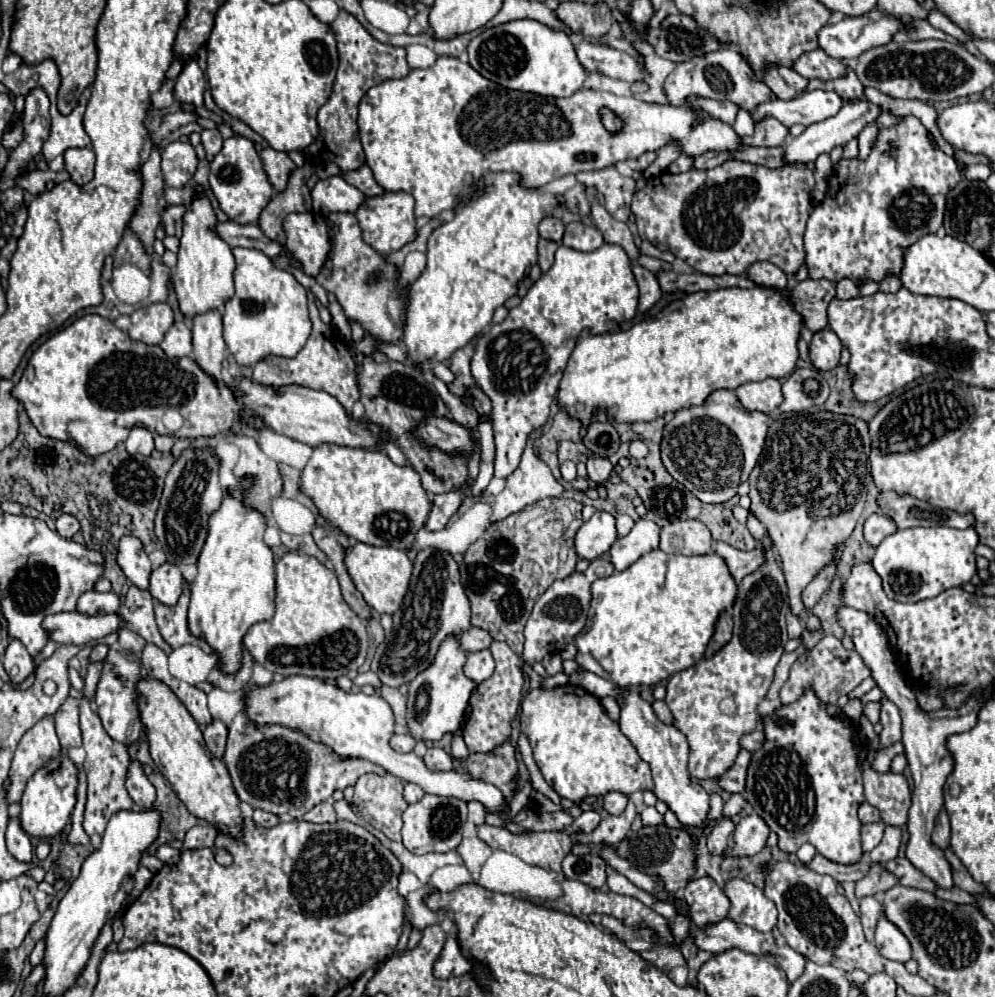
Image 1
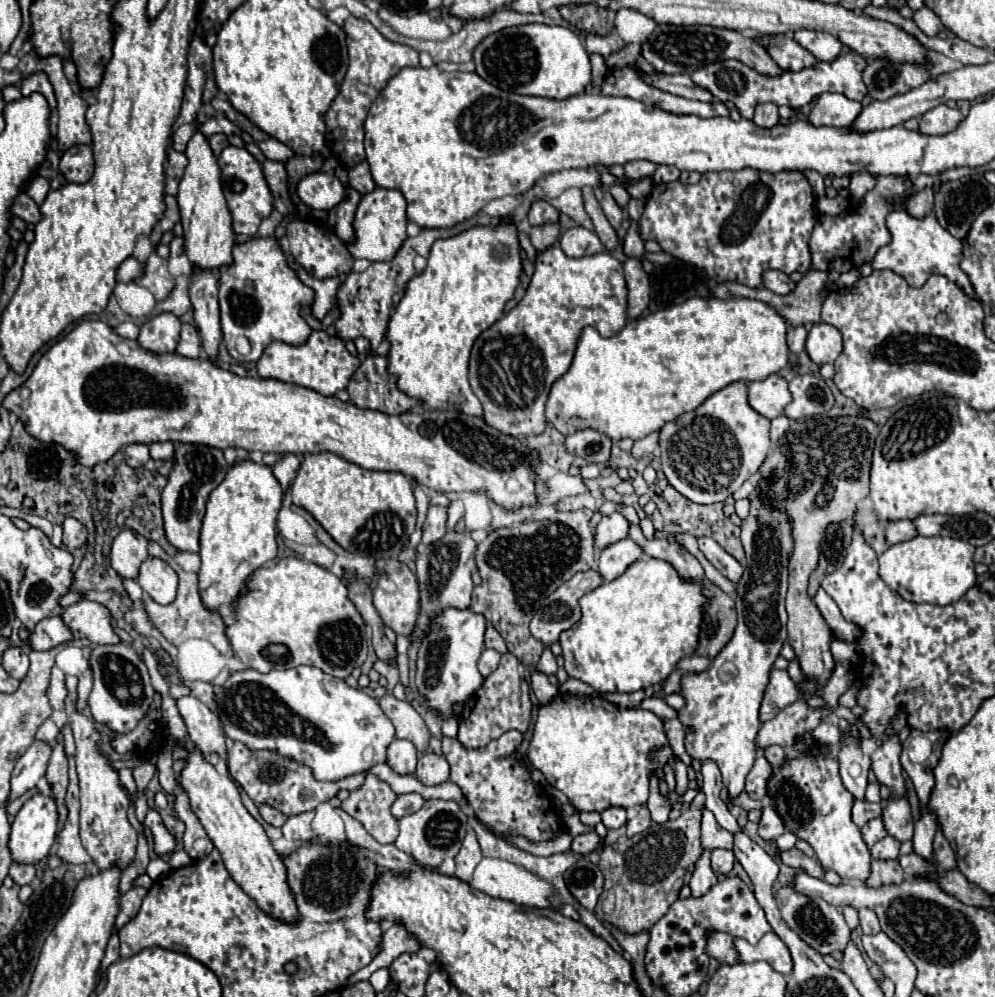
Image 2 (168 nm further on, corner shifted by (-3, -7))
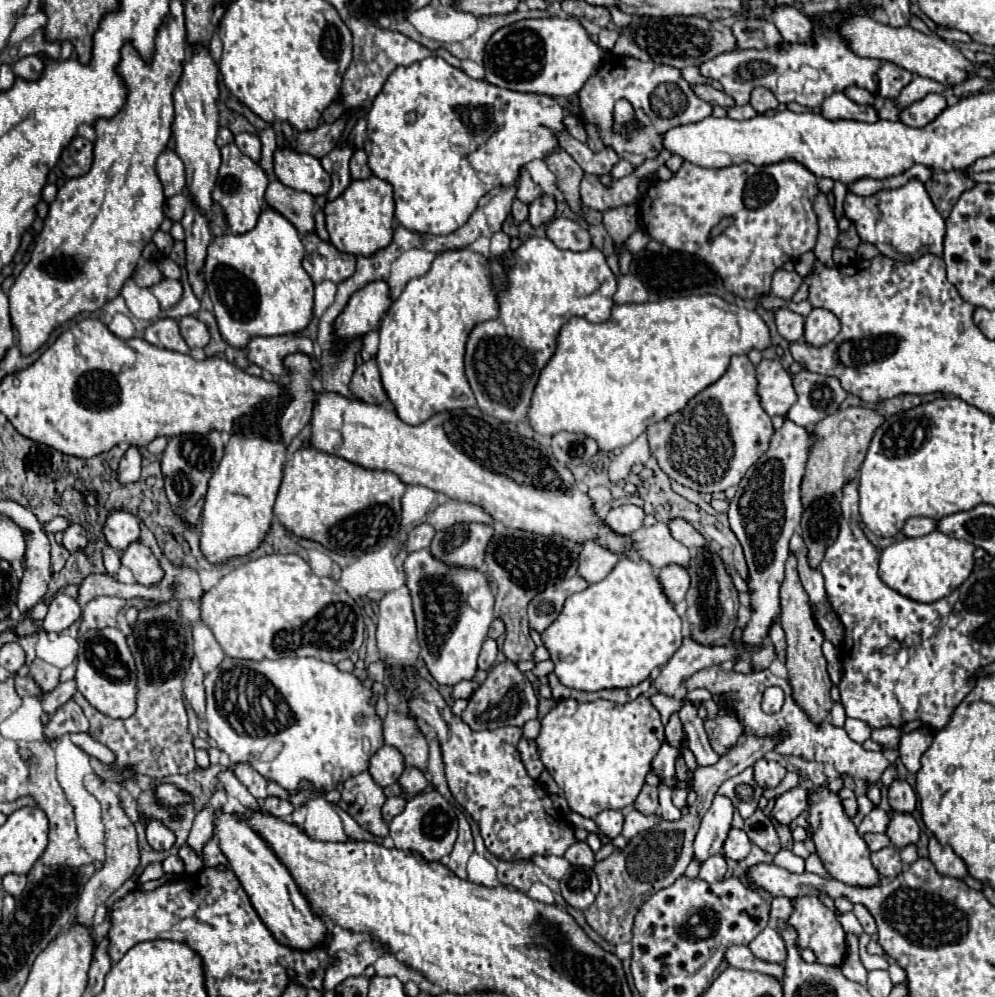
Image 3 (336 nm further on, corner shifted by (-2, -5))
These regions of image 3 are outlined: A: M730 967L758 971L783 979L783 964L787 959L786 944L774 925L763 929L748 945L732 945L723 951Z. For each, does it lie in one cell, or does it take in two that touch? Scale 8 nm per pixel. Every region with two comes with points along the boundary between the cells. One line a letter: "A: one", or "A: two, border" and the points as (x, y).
A: two, border (748, 945), (749, 950), (756, 957), (767, 962), (775, 962), (782, 965)

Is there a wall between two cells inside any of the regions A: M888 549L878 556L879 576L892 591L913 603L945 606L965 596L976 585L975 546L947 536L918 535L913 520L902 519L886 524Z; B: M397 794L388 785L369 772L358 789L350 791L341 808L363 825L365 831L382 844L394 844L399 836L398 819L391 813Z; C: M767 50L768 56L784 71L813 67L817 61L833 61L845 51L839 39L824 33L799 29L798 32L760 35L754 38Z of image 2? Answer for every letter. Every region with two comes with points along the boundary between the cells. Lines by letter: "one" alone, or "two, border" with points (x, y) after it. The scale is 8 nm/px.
A: two, border (917, 533), (907, 540), (894, 542), (889, 546)
B: one
C: two, border (792, 34), (804, 48), (818, 60)

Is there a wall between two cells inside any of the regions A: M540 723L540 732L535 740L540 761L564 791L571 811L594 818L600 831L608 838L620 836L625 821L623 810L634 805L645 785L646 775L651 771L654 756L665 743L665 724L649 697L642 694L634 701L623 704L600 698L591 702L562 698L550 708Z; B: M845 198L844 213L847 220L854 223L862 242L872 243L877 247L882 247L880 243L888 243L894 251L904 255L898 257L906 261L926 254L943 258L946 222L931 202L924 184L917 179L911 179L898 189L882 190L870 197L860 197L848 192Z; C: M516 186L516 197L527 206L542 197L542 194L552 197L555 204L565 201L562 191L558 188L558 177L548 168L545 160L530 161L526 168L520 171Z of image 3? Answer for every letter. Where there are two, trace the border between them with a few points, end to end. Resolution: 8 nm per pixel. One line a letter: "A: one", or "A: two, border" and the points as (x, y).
A: two, border (622, 810), (604, 809), (594, 818)
B: one
C: two, border (525, 168), (534, 181), (543, 193)

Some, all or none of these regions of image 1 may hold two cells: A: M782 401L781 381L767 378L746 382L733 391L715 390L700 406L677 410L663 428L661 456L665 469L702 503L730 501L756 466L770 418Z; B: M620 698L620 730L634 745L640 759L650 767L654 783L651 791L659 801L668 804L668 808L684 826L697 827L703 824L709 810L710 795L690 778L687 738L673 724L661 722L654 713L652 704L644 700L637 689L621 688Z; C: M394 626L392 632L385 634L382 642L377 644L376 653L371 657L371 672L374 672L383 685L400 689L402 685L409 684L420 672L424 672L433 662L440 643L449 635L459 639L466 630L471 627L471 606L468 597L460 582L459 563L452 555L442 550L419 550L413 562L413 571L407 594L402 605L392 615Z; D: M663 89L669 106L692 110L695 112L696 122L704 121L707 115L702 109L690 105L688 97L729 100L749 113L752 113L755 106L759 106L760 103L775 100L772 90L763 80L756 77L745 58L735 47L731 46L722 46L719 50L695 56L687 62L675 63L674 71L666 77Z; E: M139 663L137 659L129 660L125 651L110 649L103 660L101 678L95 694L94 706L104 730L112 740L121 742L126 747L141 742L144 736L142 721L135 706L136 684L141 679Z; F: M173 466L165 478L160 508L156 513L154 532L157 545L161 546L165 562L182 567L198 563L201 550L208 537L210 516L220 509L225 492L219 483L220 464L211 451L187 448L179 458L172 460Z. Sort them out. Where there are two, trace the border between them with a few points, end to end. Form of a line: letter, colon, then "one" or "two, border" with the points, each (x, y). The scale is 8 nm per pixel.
A: two, border (733, 391), (735, 397), (745, 409), (761, 411), (770, 416)
B: one
C: one
D: one
E: one
F: one

